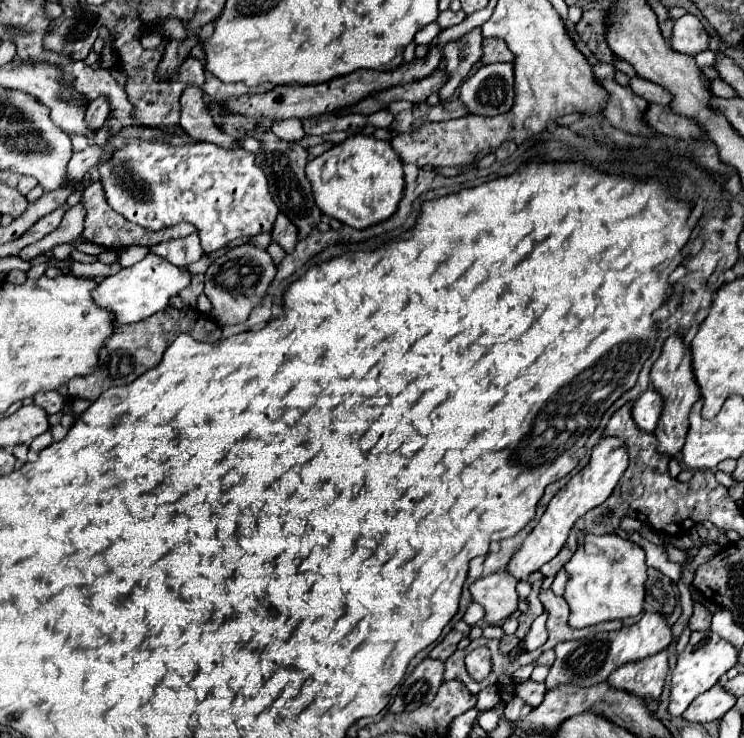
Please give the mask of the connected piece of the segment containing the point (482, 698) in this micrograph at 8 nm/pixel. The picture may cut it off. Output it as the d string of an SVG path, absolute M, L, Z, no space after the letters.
M485 689L485 691L481 691L481 693L477 695L477 705L475 705L475 709L477 709L479 713L483 713L483 711L489 711L489 709L497 707L499 701L501 701L501 697L499 697L499 691L497 691L497 689Z

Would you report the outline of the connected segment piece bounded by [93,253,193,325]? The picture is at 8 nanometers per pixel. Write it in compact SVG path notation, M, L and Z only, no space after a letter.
M149 253L145 259L141 259L133 267L121 269L117 275L105 277L93 291L93 299L99 307L109 309L115 315L115 323L119 323L119 325L135 323L135 321L141 321L145 317L151 317L157 311L165 309L169 299L191 283L191 277L193 277L193 273L189 273L187 269L177 267L155 253Z

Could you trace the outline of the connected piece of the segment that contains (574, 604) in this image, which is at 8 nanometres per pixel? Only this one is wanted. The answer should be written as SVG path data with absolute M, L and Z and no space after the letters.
M587 535L583 547L577 547L575 555L565 563L569 581L565 587L565 599L571 607L569 625L589 627L609 619L635 617L643 611L647 563L645 551L637 543L619 535Z

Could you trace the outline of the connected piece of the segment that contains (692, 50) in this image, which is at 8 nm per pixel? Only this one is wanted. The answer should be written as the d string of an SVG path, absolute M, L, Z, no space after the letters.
M687 13L681 19L675 21L673 25L673 49L679 53L687 53L687 55L697 55L705 49L709 49L709 33L703 27L703 23Z

